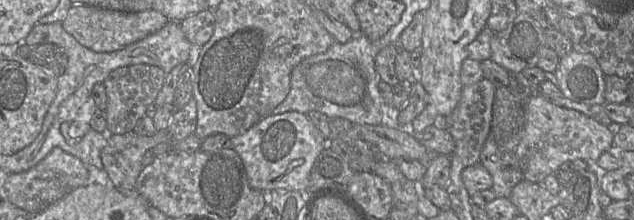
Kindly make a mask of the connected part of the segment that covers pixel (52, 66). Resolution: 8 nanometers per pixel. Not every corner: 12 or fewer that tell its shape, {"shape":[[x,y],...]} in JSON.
{"shape":[[20,43],[21,58],[59,77],[67,68],[67,55],[52,43]]}

